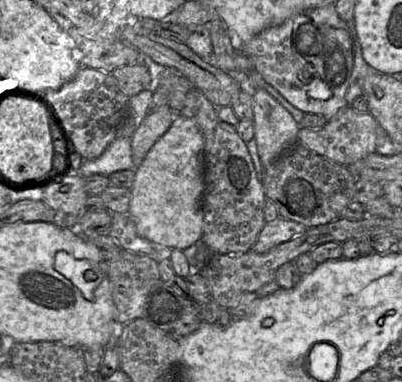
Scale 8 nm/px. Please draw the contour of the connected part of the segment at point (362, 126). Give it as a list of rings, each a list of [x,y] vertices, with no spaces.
[[[346,106],[319,129],[299,126],[297,141],[314,153],[342,166],[349,167],[356,161],[376,152],[378,129],[381,129],[381,127],[369,112],[358,113]]]

